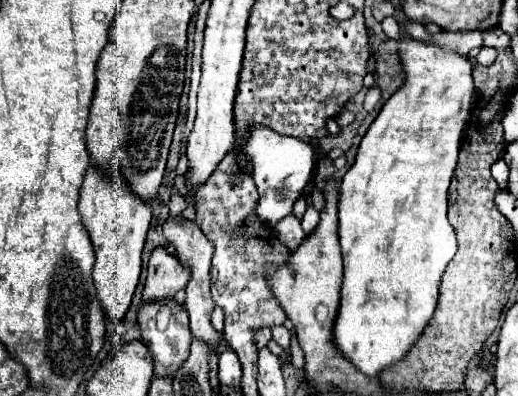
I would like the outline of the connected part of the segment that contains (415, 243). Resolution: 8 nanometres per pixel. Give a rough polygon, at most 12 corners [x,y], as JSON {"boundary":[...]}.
{"boundary":[[412,39],[342,177],[334,343],[368,377],[436,311],[468,55]]}

